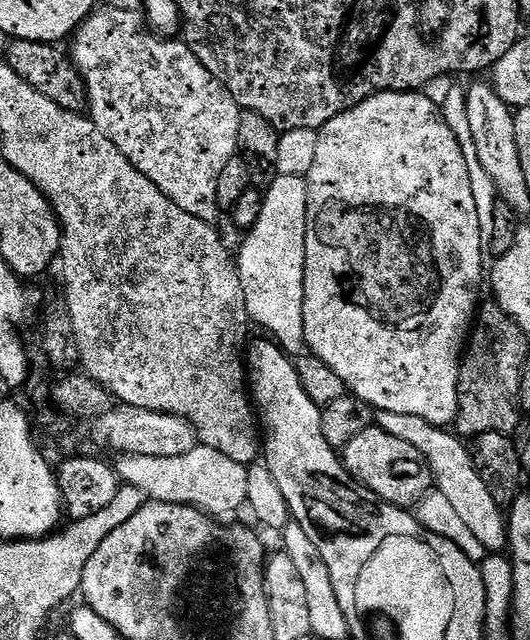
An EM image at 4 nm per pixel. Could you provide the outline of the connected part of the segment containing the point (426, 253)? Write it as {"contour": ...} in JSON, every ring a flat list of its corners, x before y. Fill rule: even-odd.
{"contour":[[407,91,404,93,378,93,374,97,364,99,356,107,336,115,324,128,318,130,318,142,316,143,316,159,312,163,312,171,306,173,306,258,304,259,304,339,305,348,315,357,324,359,340,379,344,379,347,390,353,396,364,399,371,409,378,413,392,411,396,415,416,415,416,419,424,419,433,425,450,427,458,420,458,376,462,366,462,354,468,344,471,328,476,320,476,314,480,308,478,292,484,289,484,269,482,273,482,253,484,255,484,242,480,235,480,215,476,215,476,198,472,195,472,179,468,179,468,163,464,163,464,151,460,151,460,143,456,135,452,135,452,127,448,127,439,102,433,101,422,91]]}

